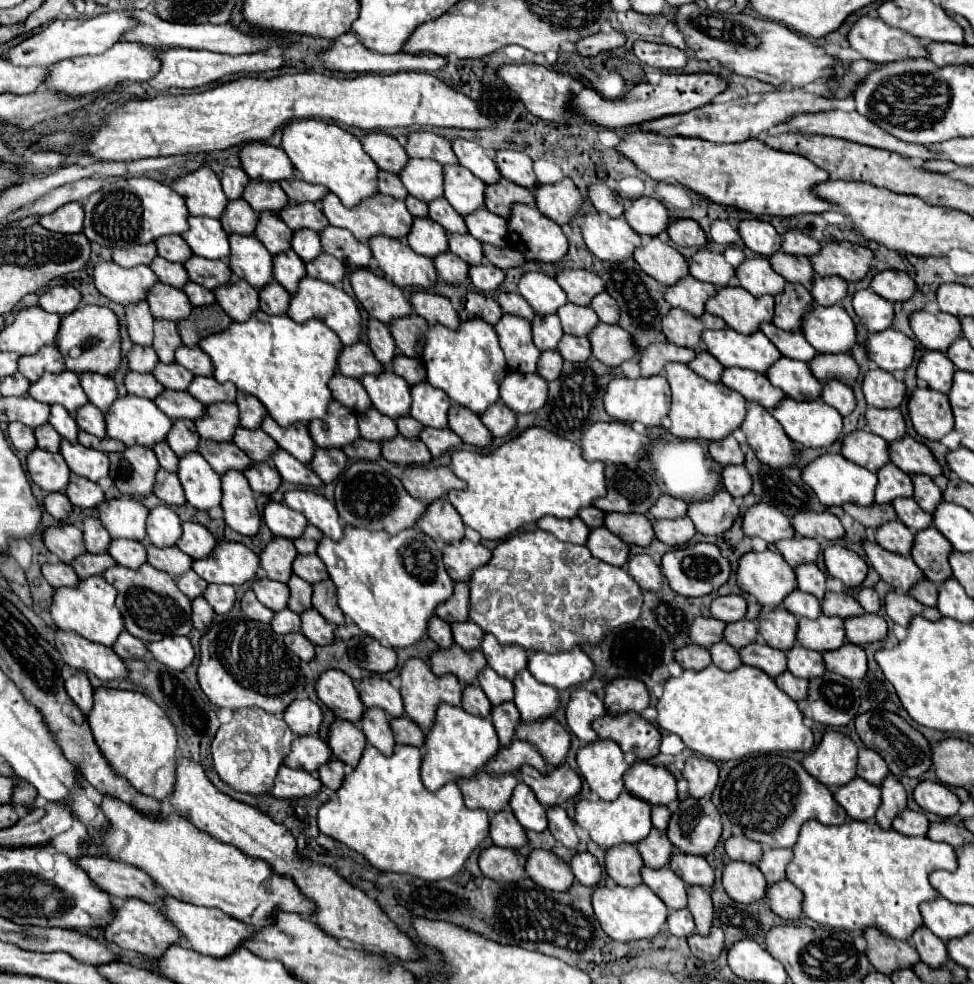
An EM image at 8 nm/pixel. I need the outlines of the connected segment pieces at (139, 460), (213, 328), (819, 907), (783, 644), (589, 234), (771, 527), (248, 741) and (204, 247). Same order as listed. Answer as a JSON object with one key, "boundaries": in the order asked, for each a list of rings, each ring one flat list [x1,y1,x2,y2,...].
{"boundaries":[[[141,445,125,447,121,453,109,453,109,477,123,495,151,495,153,477,159,469,153,451]],[[211,303,205,307,193,307,193,313,187,319,177,321,177,329,179,329,181,341,189,347,195,347,201,335,219,333,227,329,229,323,231,323,229,315,217,303]],[[811,819,811,821,805,821,801,831,799,831,799,837,797,837,797,843,793,845,793,859,789,861,787,865,787,879,803,893,803,913,813,919,815,923,819,925,827,925,827,927,835,927,835,929,851,929,851,931,863,931,867,927,873,927,877,925,879,929,883,929,887,935,895,937,895,939,911,939,911,933,915,929,919,929,923,925,921,921,921,913,919,913,919,903,921,901,931,901,933,897,937,897,935,889,931,889,929,885,929,873,933,869,945,869,945,871,953,871,957,869,957,857,955,857,955,849,947,843,935,843,931,841,929,837,907,837,907,835,901,835,897,833,895,829,881,829,875,821,845,821,843,825,835,825,835,827,827,827,827,825,821,825,819,821]],[[781,607,763,609,757,615,757,633,765,639,769,647,781,651,791,649,791,645,795,645,795,631,797,631,795,615]],[[583,215,579,227,589,251,603,261,625,261,641,245,641,237,625,225,623,217,601,221,599,215]],[[757,503,743,513,743,533,749,537,761,537,767,543,777,543,781,539,793,537,791,521,773,505]],[[237,709,233,713,233,721,221,725,213,739,211,753,215,771,237,791,251,795,267,793,277,777,277,769,283,763,283,757,287,757,291,749,291,741,293,733,279,715,265,713,263,709]],[[189,215,189,229,181,233,189,249,205,259,227,259,229,235,221,229,219,219]]]}

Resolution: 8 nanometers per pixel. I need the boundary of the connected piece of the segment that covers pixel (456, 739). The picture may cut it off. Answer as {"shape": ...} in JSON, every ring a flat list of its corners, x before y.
{"shape":[[439,703,433,725,425,733,421,757,421,781,429,791,437,791,441,789,441,785,449,781,457,781,459,777,471,777,483,771,487,761,497,755,497,749,499,749,497,733,489,719,469,715,461,707]]}

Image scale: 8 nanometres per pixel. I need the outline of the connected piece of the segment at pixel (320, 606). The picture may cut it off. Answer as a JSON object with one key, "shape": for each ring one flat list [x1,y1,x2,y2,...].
{"shape":[[325,579,325,581,315,583,311,603,313,603,313,609,319,611,327,623,331,623,335,627,345,625,343,613,341,613,341,609,337,609,337,595,333,589,333,581]]}

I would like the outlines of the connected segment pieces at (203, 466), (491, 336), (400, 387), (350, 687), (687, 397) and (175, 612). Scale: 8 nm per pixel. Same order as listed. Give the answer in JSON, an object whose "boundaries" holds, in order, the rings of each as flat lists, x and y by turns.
{"boundaries":[[[185,453,179,457,177,477,183,485,185,499,195,509,207,511,221,503,221,477,199,453]],[[473,317,461,321,457,329,447,329,445,325,429,325,425,333,425,345,421,359,425,363,427,381,445,391,451,401,471,409,473,413,483,413,487,405,499,399,499,383,507,373,505,355,499,347,497,333,487,321]],[[385,369,377,375,363,375,361,383,369,393,371,403,391,419,409,415,411,393,403,377,395,375,391,369]],[[337,669,323,671,315,681,315,693,335,713,337,719,345,719,351,723,361,719,363,703,359,699,357,687,347,673]],[[667,363,665,365,665,377,671,385,671,409,669,409,669,419,671,427,669,431,675,437,681,439,707,439,707,441,717,441,731,431,735,431,741,421,745,419,745,409,747,401,741,397,737,391,725,387,723,383,711,383,697,373,693,373,687,365,683,363]],[[143,563,139,569,127,569,127,567,115,565,105,569,103,573,105,573,103,579,117,589,115,605,121,611,125,629,133,637,149,643,167,635,187,635,191,631,193,627,189,621,191,601,177,589,177,583,169,573,157,571,149,563]]]}

